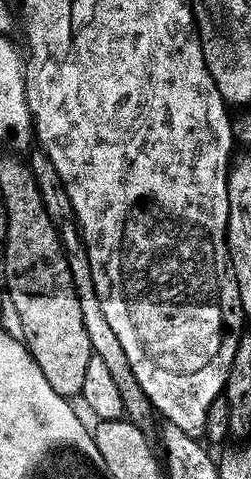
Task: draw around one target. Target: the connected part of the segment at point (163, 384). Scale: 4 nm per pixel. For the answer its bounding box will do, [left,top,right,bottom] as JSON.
[91,240,178,422]

